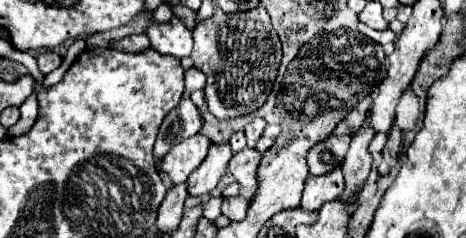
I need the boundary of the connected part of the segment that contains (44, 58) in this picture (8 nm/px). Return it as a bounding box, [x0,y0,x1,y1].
[37,51,63,75]

